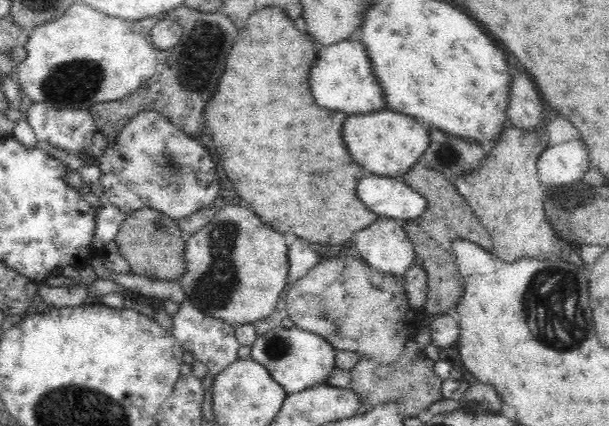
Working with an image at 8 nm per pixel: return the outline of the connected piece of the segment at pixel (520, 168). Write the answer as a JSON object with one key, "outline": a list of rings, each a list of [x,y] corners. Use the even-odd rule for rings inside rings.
{"outline":[[[509,124],[506,129],[503,129],[498,136],[498,139],[494,142],[489,150],[489,154],[486,156],[486,159],[483,160],[482,164],[479,165],[476,169],[465,173],[464,175],[459,175],[454,180],[453,184],[456,185],[458,192],[461,196],[467,199],[468,205],[473,209],[475,215],[480,218],[480,222],[484,225],[484,228],[489,233],[490,238],[493,240],[493,253],[499,256],[499,259],[507,261],[509,263],[514,263],[517,259],[523,258],[547,258],[551,260],[563,259],[563,254],[565,254],[565,242],[562,241],[561,237],[557,236],[557,232],[553,229],[553,226],[548,222],[548,218],[543,209],[543,202],[545,202],[545,186],[540,181],[540,178],[537,174],[537,163],[539,155],[550,145],[547,131],[542,130],[541,133],[538,131],[521,129],[515,127],[513,124]]]}

